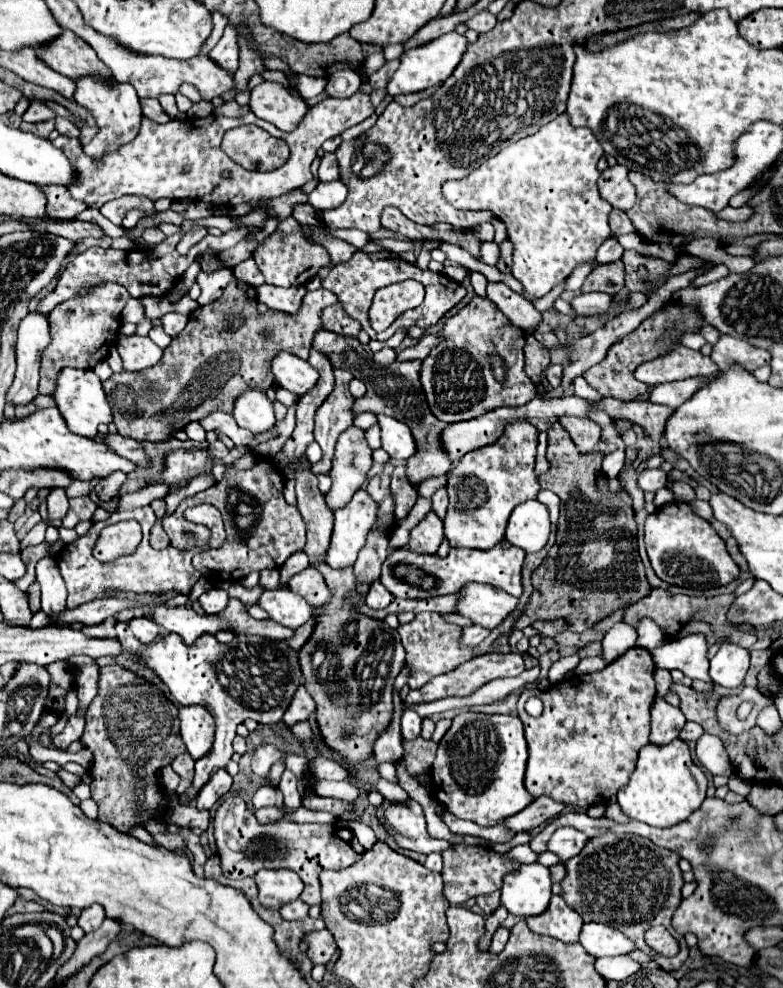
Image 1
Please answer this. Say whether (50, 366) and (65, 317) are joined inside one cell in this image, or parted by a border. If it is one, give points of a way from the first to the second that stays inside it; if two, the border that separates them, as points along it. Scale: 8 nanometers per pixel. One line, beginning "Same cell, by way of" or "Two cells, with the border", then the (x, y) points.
Same cell, by way of (47, 363), (50, 352)

